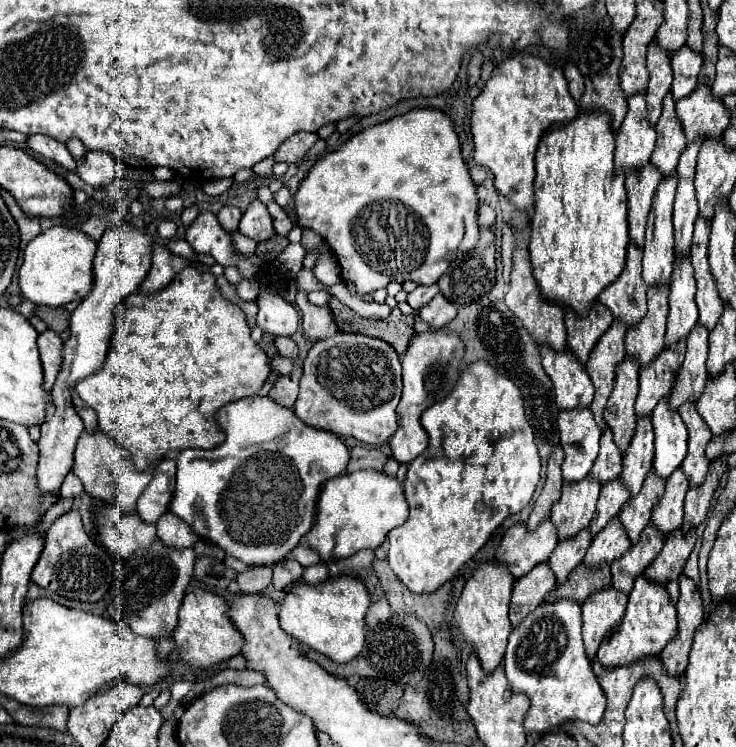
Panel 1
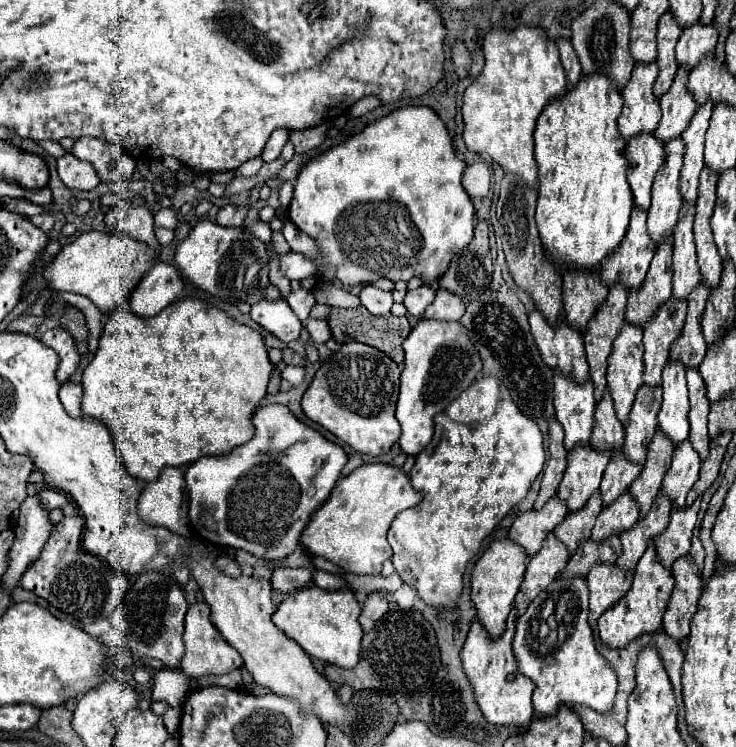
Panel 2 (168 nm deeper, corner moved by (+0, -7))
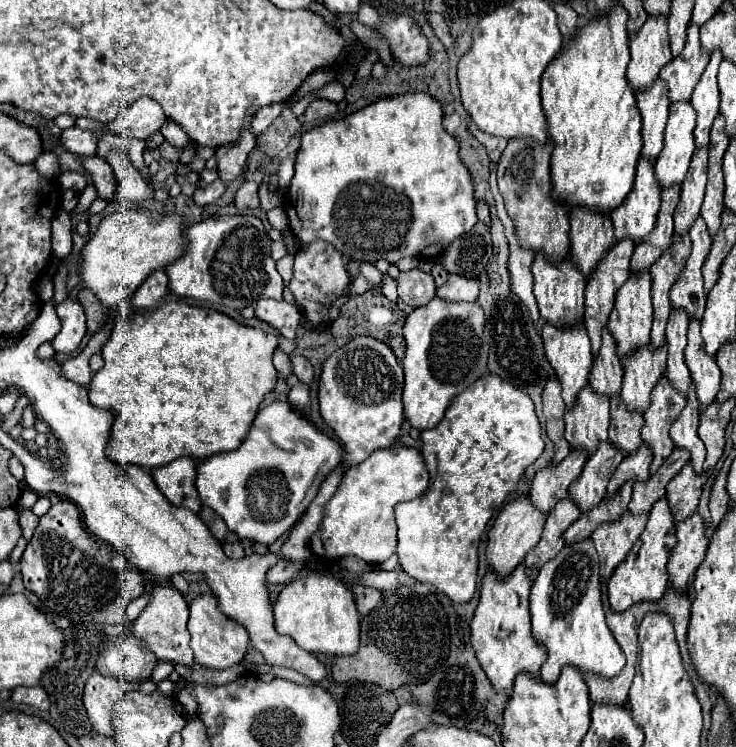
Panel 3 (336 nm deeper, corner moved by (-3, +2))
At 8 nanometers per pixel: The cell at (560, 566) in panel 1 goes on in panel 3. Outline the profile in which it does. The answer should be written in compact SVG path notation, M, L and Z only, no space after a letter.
M606 443L594 453L594 457L590 457L590 461L586 461L580 479L574 481L568 493L580 513L588 513L604 499L606 485L622 459L622 453L614 453L614 447Z

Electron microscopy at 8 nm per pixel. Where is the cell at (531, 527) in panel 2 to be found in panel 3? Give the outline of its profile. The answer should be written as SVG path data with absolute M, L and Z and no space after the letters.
M570 453L562 463L538 471L530 489L530 503L548 515L552 507L568 495L568 487L578 479L584 463L586 457L582 457L582 453Z

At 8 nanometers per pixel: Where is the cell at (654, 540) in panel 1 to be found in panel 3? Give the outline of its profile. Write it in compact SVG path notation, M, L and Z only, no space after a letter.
M676 449L666 465L662 465L662 469L658 469L656 475L650 477L650 481L642 483L642 485L634 485L634 493L632 493L632 501L628 505L632 515L642 515L642 513L650 513L650 509L654 507L656 501L666 497L666 485L680 473L680 469L688 463L686 453L682 453L682 449Z

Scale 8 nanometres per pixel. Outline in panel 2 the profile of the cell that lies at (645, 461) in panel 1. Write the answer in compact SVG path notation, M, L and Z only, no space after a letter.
M641 384L635 394L635 402L629 420L623 424L625 442L623 452L631 462L645 462L647 446L653 440L657 428L657 414L661 408L661 386L651 390L651 386Z

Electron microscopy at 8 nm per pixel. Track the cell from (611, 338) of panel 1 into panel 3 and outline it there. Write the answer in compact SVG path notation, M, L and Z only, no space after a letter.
M618 241L610 249L610 253L604 257L604 261L600 263L600 267L592 273L592 277L590 277L588 285L586 285L586 315L584 315L584 327L586 327L586 333L590 337L592 355L594 357L598 357L598 351L600 351L600 345L602 345L602 329L608 323L610 311L614 309L616 291L630 277L630 257L632 257L632 251L634 251L634 243L630 243L630 241Z

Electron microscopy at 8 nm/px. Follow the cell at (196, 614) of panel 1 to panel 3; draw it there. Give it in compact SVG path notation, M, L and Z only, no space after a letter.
M212 593L198 595L196 599L192 599L188 631L192 635L190 649L194 653L194 661L198 665L204 665L206 669L228 669L240 663L248 649L248 633L238 623L228 621L228 617L222 617L222 613L218 613L216 599Z

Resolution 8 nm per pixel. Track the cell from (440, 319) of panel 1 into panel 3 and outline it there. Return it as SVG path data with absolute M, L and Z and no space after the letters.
M450 275L448 281L436 291L436 297L444 299L444 301L472 303L478 297L478 281L476 279L458 277L458 275Z

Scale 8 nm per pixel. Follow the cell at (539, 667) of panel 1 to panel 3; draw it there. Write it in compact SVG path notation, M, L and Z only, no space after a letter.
M592 539L564 547L558 557L540 569L540 575L532 583L530 591L530 617L534 641L542 645L548 655L540 669L540 679L546 685L556 683L560 671L568 665L576 667L584 675L592 673L604 679L614 679L626 665L626 657L604 619L598 581L598 555Z

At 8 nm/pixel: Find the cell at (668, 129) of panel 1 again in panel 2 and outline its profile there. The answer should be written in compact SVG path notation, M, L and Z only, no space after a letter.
M679 66L671 88L663 94L663 98L659 98L661 120L655 130L655 136L661 142L669 142L681 136L697 108L695 98L691 98L691 92L687 90L687 78L689 70L683 70L683 66Z

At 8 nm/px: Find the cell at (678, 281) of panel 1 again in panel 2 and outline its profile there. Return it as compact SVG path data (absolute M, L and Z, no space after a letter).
M683 206L679 214L679 226L675 226L673 238L673 296L685 300L699 284L699 264L695 258L693 240L695 206Z

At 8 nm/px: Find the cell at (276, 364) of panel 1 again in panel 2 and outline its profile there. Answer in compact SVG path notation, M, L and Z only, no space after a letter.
M285 366L283 374L281 374L285 380L289 380L293 386L299 386L305 378L305 370L299 368L299 366Z

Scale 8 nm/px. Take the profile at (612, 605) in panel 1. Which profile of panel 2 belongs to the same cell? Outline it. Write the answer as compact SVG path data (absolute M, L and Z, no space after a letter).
M619 564L611 566L593 566L587 572L587 584L591 590L589 600L589 624L597 628L597 618L619 602L631 588L633 570L619 570Z

